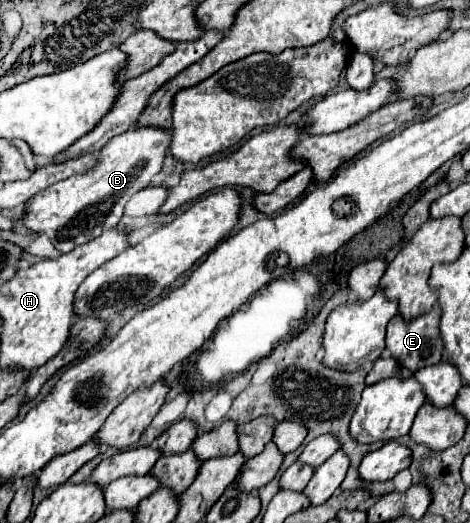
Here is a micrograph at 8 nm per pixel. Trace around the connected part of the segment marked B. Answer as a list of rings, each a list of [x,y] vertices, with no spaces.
[[[131,127],[129,131],[113,137],[99,151],[97,163],[91,169],[47,187],[25,203],[25,227],[35,233],[45,233],[61,253],[69,253],[73,247],[113,229],[123,217],[125,203],[137,191],[147,189],[151,179],[161,171],[169,141],[171,131],[159,127]]]

